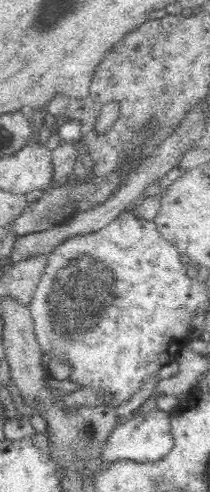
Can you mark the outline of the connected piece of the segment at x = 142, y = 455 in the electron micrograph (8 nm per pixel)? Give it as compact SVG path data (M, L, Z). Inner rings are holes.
M154 408L145 414L135 415L121 420L118 426L104 443L101 463L116 463L119 460L130 460L138 463L155 463L163 459L174 448L170 412Z

